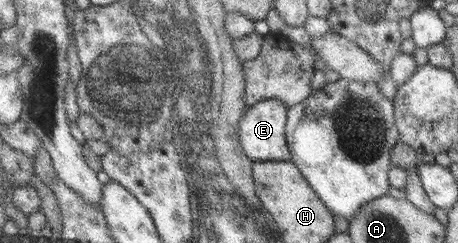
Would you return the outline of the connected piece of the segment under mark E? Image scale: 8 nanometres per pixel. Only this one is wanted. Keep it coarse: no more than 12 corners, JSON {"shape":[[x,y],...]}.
{"shape":[[279,99],[247,108],[243,149],[254,162],[292,161],[290,107]]}

